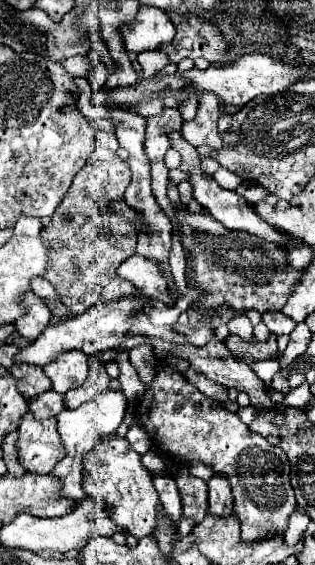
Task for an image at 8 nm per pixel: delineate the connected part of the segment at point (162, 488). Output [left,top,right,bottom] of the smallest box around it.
[154,476,182,524]

